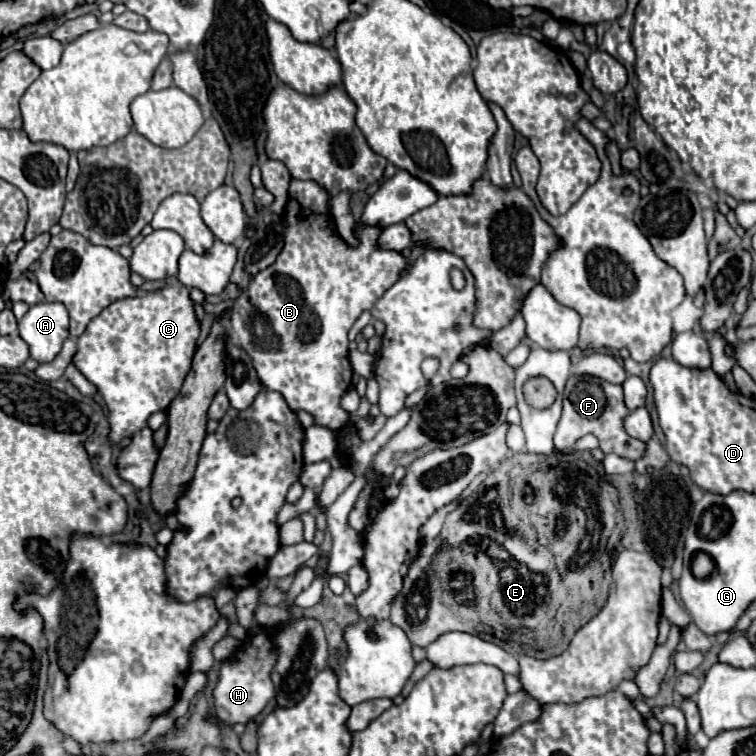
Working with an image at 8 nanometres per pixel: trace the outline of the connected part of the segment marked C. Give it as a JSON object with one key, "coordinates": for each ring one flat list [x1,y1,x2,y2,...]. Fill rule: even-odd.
{"coordinates":[[184,285,166,287,144,297,122,299,106,307,106,311,98,315,98,319,90,321,84,335,78,337,78,353,74,355,74,365,86,375,88,381,98,387,98,393,104,397,110,409,110,439,114,443,120,443,122,439,146,427,146,421,152,413,168,409,172,397,178,395,182,381,188,373,188,363,192,361,198,335,200,323,194,317,194,305]]}

